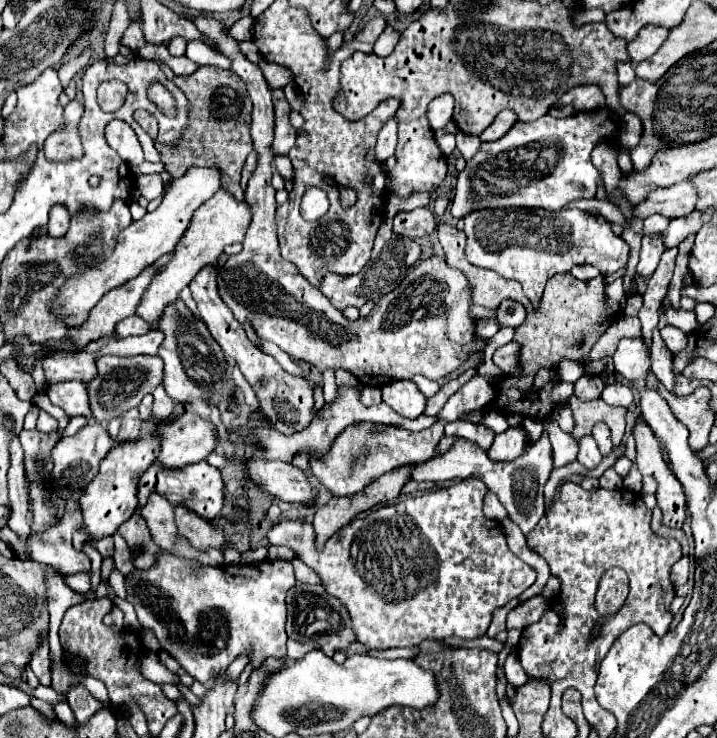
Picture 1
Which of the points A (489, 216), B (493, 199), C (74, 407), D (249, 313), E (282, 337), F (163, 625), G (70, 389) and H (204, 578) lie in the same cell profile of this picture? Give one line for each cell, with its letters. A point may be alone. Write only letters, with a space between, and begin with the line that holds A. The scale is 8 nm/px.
A
B
C G
D E
F H

